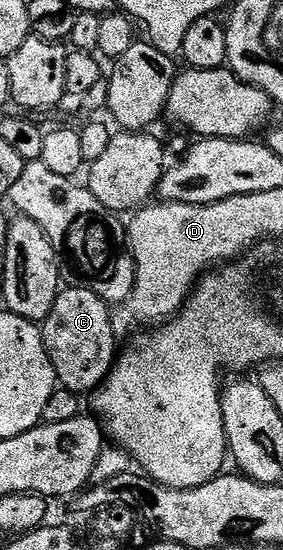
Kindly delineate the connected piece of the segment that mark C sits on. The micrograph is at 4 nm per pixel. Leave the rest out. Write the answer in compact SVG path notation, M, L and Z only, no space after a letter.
M75 286L79 288L64 287L59 297L53 302L53 310L49 310L47 319L42 321L41 331L43 341L47 347L49 358L53 362L56 381L68 388L66 391L94 393L95 389L102 385L117 359L117 337L114 332L112 309L103 301L99 295L86 286Z

